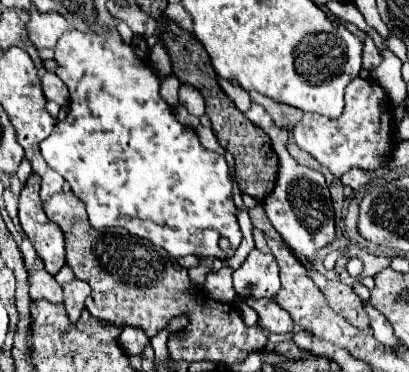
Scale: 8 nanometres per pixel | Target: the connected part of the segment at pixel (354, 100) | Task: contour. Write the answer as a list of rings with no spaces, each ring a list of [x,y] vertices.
[[[354,79],[346,87],[346,107],[338,119],[328,119],[316,113],[304,113],[298,127],[294,127],[292,137],[296,145],[310,153],[320,165],[328,167],[336,179],[340,179],[350,169],[376,171],[388,167],[388,157],[392,155],[392,103],[388,95],[374,85],[372,79]]]

